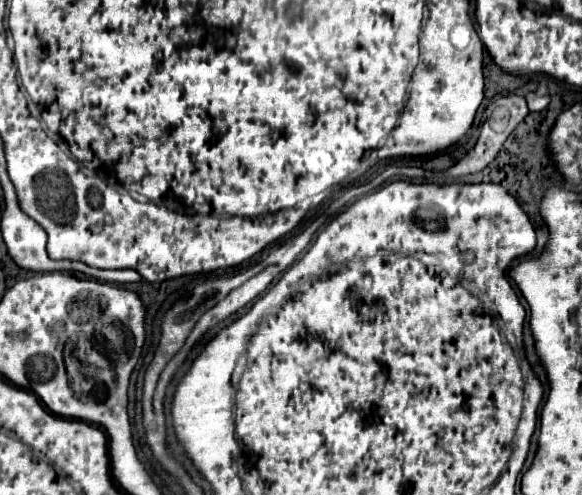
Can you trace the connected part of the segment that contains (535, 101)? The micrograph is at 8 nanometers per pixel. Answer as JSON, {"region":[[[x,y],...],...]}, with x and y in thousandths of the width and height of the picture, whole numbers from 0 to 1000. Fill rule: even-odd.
{"region":[[[909,186],[905,194],[905,214],[912,226],[930,226],[943,214],[943,190],[923,190],[923,186]]]}

